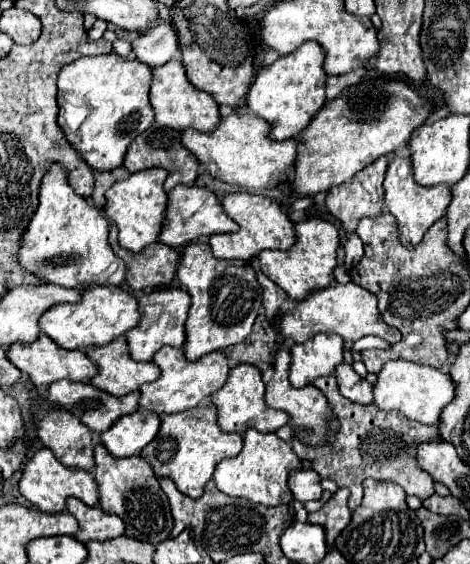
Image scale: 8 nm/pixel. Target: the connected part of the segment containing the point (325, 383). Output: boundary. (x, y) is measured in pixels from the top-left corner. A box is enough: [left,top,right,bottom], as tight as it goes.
[293,375,439,511]

